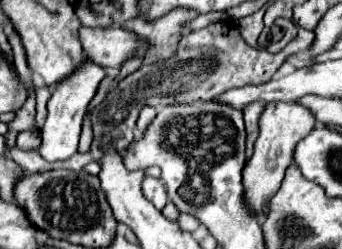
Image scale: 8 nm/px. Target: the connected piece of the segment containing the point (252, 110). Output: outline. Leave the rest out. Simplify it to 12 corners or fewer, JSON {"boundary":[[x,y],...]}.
{"boundary":[[256,101],[242,109],[248,131],[246,155],[252,155],[258,137],[258,119],[264,101]]}

